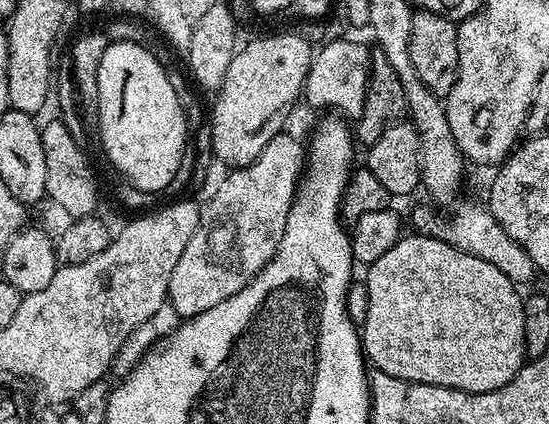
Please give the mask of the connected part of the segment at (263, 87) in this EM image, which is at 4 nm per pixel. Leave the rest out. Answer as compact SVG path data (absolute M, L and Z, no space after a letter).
M268 34L265 36L265 38L256 38L256 39L255 38L256 37L253 37L251 40L248 40L248 41L253 40L253 42L248 42L245 44L245 46L243 43L243 45L241 45L239 49L237 49L235 56L233 56L232 59L230 60L230 68L226 70L226 76L222 80L222 84L220 85L219 90L215 91L215 94L214 94L214 98L216 98L216 103L214 103L212 106L212 150L214 152L212 154L214 155L214 158L216 160L224 162L225 165L229 168L243 168L251 164L251 162L253 162L254 160L258 160L258 156L266 148L266 144L270 144L270 140L272 139L272 137L274 137L275 134L281 133L281 131L285 129L284 121L287 120L288 113L290 113L291 110L295 108L296 101L298 100L301 101L302 91L304 88L304 81L308 79L308 70L312 67L312 59L314 57L314 46L311 46L311 44L308 43L307 40L304 39L302 35L300 34Z

